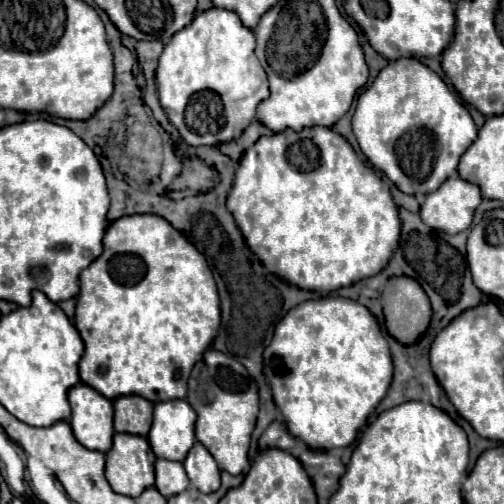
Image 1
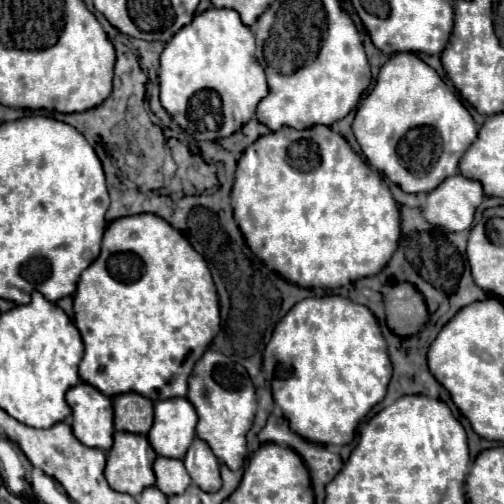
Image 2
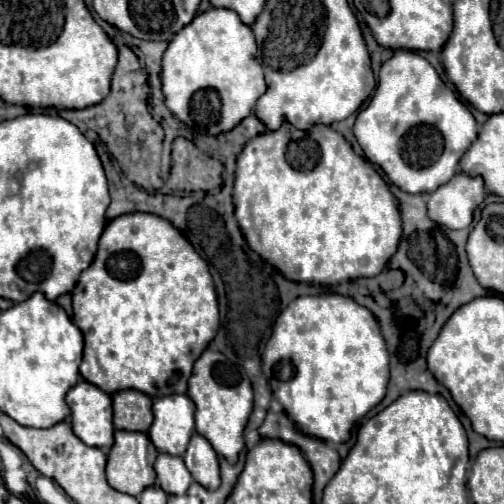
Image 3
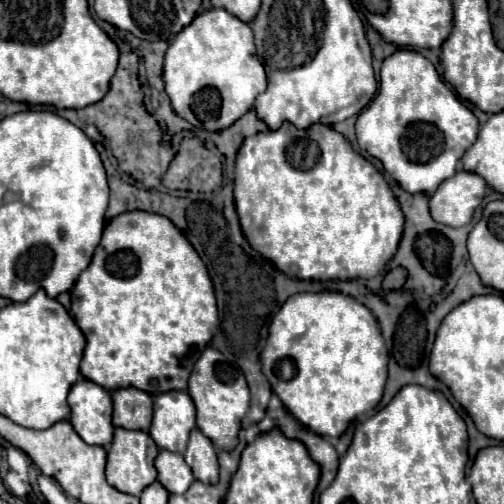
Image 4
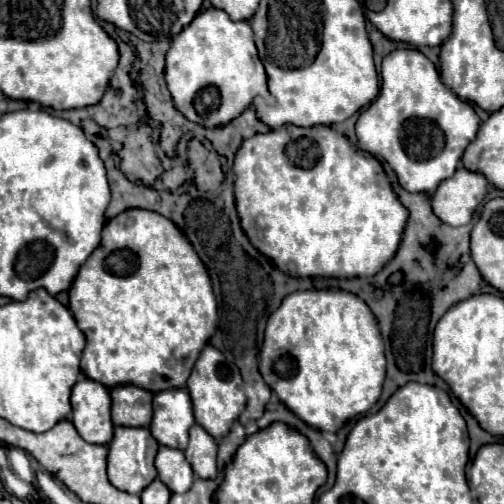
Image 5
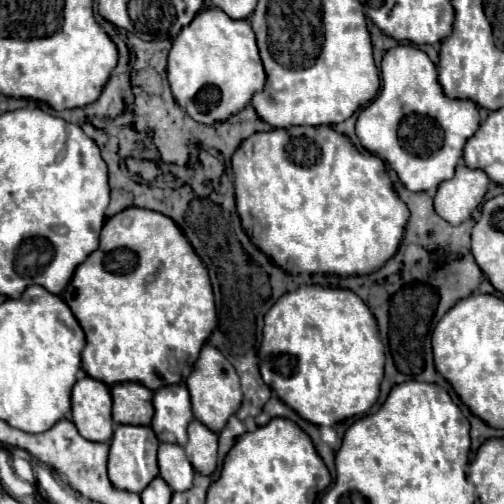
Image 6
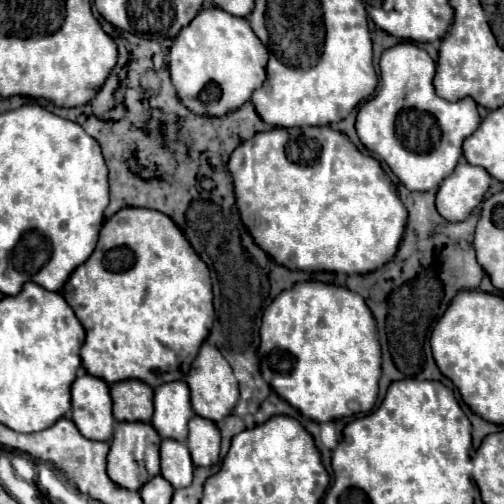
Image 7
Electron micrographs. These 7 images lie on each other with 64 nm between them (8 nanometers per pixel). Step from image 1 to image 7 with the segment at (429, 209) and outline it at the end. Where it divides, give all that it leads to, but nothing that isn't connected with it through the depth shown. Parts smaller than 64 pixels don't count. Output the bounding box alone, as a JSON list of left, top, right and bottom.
[438,158,490,222]

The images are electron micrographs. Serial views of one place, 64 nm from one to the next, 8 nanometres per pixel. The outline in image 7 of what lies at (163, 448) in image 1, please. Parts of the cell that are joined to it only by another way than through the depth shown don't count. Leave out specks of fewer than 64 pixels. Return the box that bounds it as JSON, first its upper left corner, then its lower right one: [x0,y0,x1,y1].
[152,380,194,442]

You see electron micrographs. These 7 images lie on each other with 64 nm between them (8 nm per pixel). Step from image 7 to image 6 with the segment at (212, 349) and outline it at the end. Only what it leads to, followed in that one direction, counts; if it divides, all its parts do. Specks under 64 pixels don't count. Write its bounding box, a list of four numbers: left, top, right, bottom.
[186,344,242,432]

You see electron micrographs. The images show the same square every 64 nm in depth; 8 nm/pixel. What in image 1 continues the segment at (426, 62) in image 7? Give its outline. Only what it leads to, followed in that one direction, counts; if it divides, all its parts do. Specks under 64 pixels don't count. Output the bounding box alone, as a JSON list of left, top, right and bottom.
[352,58,476,194]

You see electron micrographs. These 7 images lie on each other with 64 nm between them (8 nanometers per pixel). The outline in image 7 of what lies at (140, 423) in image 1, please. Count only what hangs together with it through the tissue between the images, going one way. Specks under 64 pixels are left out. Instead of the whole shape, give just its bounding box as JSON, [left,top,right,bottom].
[110,380,154,422]

